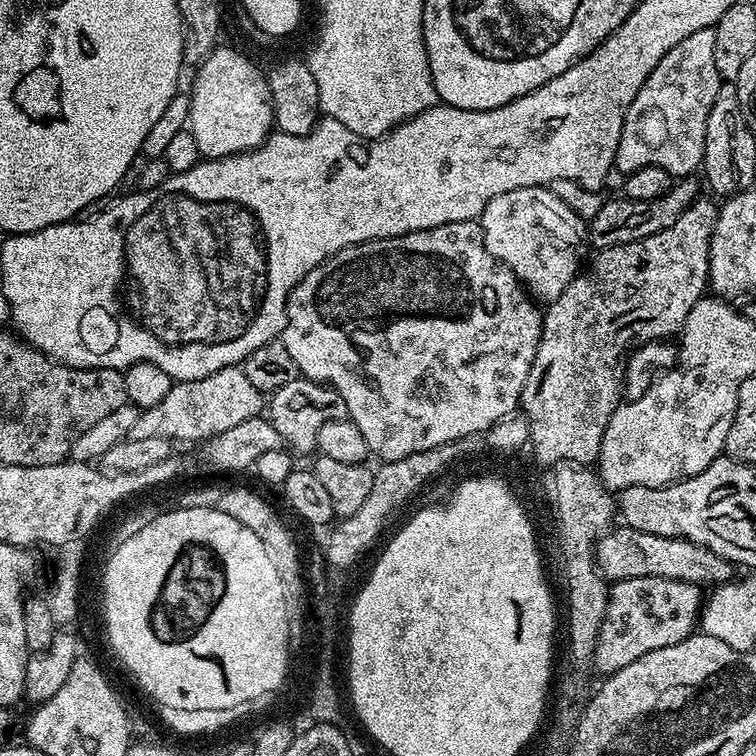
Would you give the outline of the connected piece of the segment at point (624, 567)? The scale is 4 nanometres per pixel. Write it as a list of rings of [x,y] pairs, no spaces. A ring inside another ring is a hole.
[[[627,526],[613,527],[596,541],[596,567],[605,581],[615,582],[626,578],[644,578],[658,576],[685,580],[701,586],[719,586],[733,579],[733,565],[718,554],[706,550],[682,538],[666,538],[658,534],[646,534],[646,530],[634,530]],[[616,528],[616,529],[615,529]]]

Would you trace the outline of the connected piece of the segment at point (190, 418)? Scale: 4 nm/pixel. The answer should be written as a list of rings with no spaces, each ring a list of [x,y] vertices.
[[[231,364],[222,370],[214,370],[206,378],[181,380],[173,383],[170,394],[158,402],[158,406],[143,409],[134,422],[134,438],[166,438],[179,440],[200,440],[207,442],[233,426],[239,426],[250,418],[261,415],[266,408],[266,396],[246,379],[243,367]]]

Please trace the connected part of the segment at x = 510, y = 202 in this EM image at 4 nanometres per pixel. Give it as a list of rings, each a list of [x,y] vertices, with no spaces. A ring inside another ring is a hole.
[[[548,186],[519,188],[498,194],[488,203],[478,223],[484,232],[486,250],[519,278],[536,302],[556,300],[558,294],[562,294],[562,290],[580,275],[590,252],[584,217],[574,214],[574,210],[570,210],[570,206],[566,206],[566,202],[562,202]]]

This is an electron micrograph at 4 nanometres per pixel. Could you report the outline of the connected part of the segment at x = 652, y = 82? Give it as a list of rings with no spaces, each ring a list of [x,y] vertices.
[[[715,27],[706,30],[694,30],[688,38],[682,38],[669,50],[658,66],[646,78],[642,90],[634,98],[634,102],[624,115],[622,138],[616,151],[615,171],[627,174],[642,166],[662,166],[674,178],[688,178],[692,172],[704,163],[704,143],[706,142],[706,118],[710,114],[710,106],[714,106],[714,98],[722,83],[718,74],[718,66],[714,66],[714,34]]]

